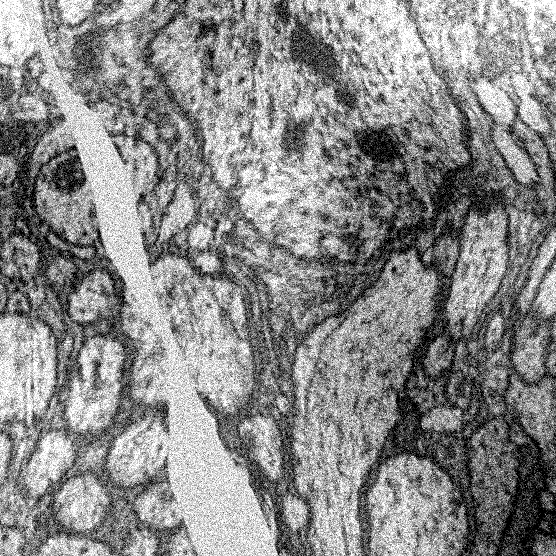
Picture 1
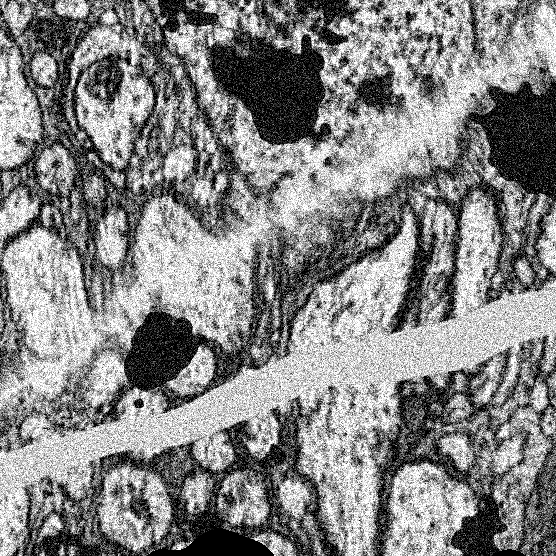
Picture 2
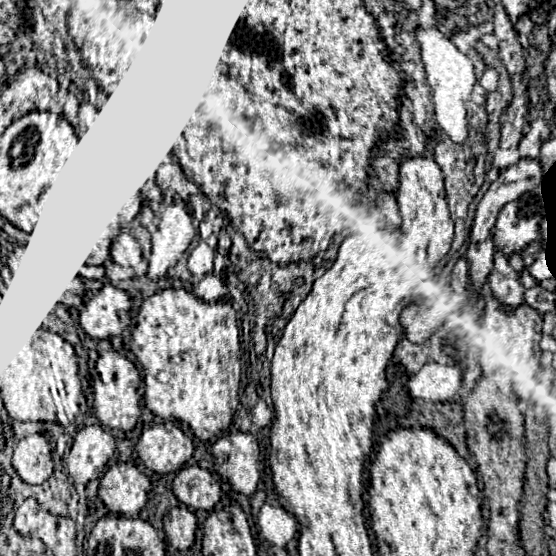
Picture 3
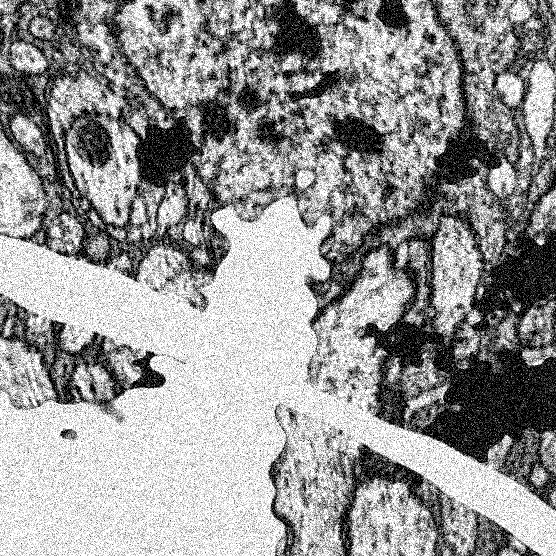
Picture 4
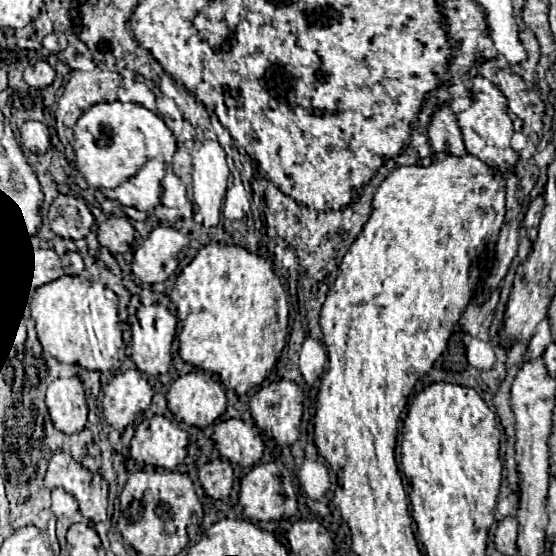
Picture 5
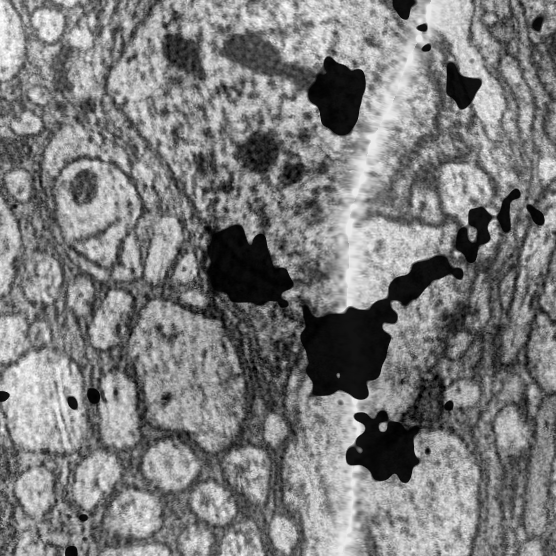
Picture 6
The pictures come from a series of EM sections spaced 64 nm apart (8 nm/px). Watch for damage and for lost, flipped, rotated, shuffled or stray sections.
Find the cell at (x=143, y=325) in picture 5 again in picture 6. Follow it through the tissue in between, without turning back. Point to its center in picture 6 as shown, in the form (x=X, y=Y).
(x=118, y=397)

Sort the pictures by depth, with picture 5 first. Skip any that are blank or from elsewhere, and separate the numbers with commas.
5, 6, 3, 1, 4, 2

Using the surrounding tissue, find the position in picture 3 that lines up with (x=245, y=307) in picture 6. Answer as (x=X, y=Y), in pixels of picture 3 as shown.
(x=250, y=291)

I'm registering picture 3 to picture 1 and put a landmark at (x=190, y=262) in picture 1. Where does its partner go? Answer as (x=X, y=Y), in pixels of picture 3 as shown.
(x=195, y=288)

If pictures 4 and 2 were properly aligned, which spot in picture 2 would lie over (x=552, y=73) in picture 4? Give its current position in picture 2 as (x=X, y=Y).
(x=555, y=16)

